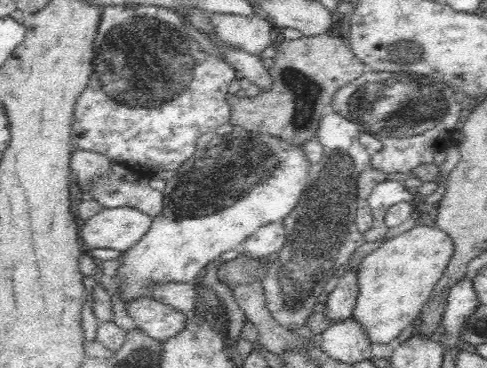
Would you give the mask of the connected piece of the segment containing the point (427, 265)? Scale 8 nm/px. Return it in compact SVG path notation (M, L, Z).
M416 224L412 229L383 241L360 262L357 266L359 294L352 316L363 326L363 332L372 344L393 344L418 318L443 276L453 256L453 248L453 239L439 227Z

